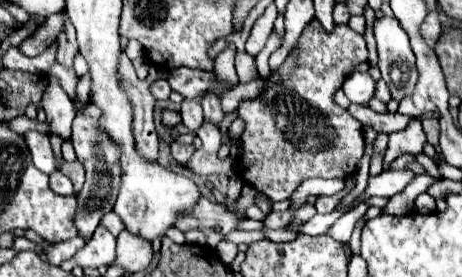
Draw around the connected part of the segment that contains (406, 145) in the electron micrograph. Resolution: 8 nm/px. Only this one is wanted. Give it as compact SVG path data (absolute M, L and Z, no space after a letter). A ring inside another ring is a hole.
M411 120L403 130L389 134L389 146L385 152L383 168L389 170L389 164L401 154L419 154L425 144L425 132L419 120Z

